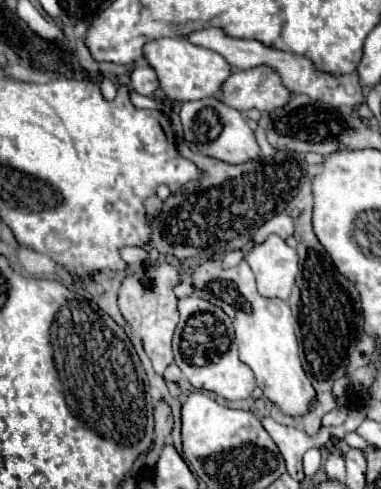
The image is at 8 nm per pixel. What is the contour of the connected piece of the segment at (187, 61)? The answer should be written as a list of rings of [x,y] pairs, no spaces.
[[[157,38],[145,46],[147,62],[157,70],[161,90],[167,98],[185,102],[185,100],[203,100],[209,96],[219,96],[223,82],[231,76],[229,62],[213,50],[191,44],[187,38]]]

